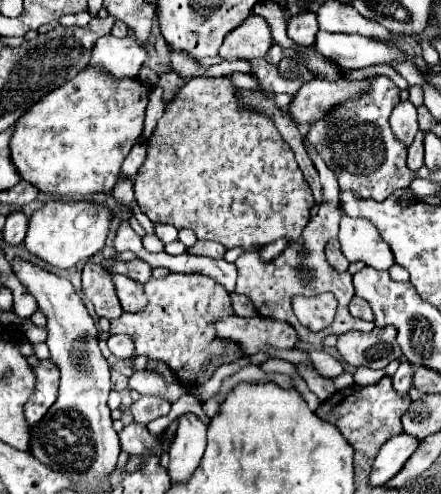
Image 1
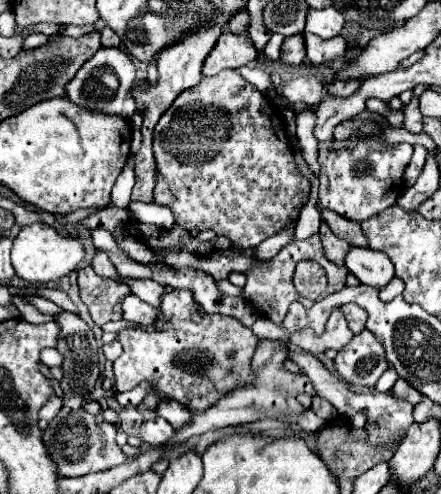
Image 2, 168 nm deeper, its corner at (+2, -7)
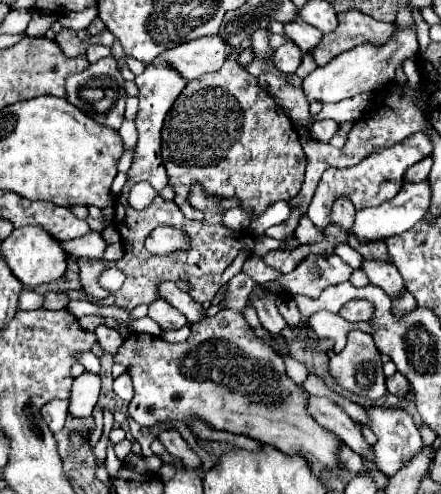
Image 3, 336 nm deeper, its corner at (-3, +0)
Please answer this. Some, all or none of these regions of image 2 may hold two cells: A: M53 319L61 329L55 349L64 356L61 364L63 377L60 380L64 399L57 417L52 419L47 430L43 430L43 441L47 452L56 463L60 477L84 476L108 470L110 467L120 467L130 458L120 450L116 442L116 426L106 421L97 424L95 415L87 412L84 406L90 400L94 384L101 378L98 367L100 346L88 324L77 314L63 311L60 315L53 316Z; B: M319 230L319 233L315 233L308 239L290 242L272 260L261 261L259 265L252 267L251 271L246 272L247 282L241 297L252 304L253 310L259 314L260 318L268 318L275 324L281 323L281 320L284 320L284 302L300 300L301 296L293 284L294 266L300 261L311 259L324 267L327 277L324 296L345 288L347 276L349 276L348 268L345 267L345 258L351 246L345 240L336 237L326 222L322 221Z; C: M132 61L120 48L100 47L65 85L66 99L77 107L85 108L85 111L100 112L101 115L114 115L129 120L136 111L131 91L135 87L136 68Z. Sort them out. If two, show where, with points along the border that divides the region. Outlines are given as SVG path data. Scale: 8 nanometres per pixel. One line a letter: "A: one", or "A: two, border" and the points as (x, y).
A: one
B: two, border (319, 233), (324, 254), (337, 265), (344, 266)
C: one

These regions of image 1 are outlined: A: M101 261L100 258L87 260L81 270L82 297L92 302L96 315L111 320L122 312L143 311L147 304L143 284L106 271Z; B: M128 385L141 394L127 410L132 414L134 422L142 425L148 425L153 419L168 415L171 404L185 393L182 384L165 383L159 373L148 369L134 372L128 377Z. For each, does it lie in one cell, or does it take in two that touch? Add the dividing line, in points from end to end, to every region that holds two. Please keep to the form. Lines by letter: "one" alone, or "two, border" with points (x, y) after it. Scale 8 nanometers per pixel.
A: two, border (112, 273), (110, 275), (112, 284), (123, 311)
B: two, border (141, 395), (164, 396), (170, 404)

